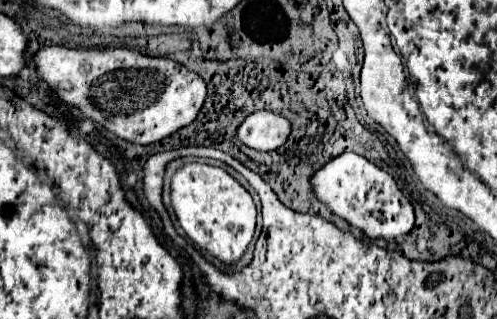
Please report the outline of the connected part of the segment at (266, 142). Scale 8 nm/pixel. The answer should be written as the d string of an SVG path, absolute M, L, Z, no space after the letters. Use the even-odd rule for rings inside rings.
M261 110L243 120L237 130L237 136L243 144L259 152L271 152L283 146L289 138L291 122L281 114Z

